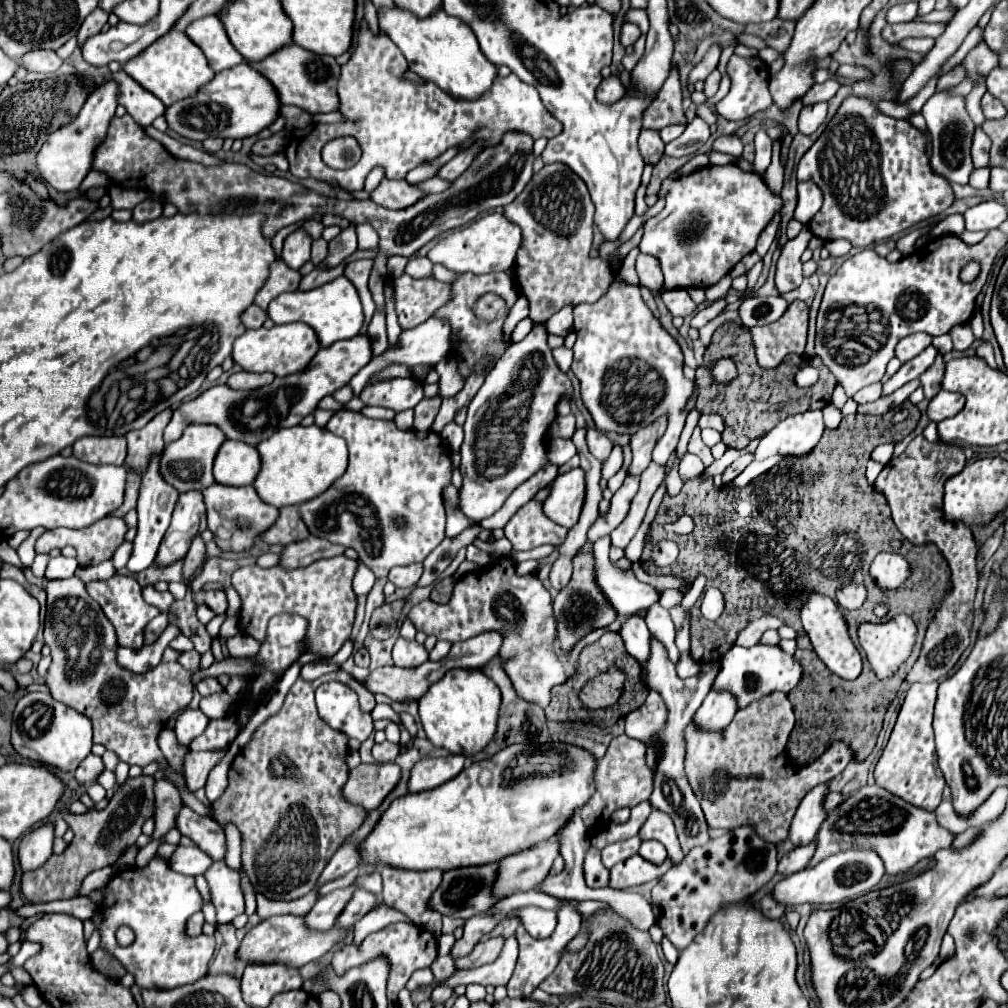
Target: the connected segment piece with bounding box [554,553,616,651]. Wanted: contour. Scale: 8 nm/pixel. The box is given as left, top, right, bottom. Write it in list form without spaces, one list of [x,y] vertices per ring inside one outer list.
[[[586,553],[582,555],[582,561],[574,561],[572,581],[554,599],[554,617],[558,623],[558,635],[564,651],[568,651],[588,631],[596,627],[608,627],[616,619],[614,609],[606,603],[604,595],[594,583],[594,555]]]

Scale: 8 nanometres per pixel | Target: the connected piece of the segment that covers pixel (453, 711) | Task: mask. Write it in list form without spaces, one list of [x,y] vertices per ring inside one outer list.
[[[454,669],[448,671],[448,675],[444,675],[438,683],[434,683],[426,695],[420,697],[418,707],[422,727],[432,745],[442,747],[454,755],[474,757],[490,743],[490,739],[494,739],[494,731],[498,729],[500,703],[502,695],[498,691],[498,685],[480,669]]]

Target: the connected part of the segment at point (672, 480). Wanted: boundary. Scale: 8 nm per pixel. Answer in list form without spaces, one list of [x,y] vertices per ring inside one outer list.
[[[678,461],[674,465],[674,469],[672,469],[672,473],[666,477],[666,485],[668,485],[668,495],[670,497],[676,497],[680,493],[680,489],[682,489],[682,479],[680,479],[676,467],[678,467]]]

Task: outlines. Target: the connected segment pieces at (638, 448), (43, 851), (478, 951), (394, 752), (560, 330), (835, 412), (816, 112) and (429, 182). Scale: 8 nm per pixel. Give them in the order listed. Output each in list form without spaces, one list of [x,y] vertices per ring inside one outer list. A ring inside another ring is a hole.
[[[662,415],[662,419],[656,419],[654,423],[642,427],[636,431],[636,435],[630,437],[632,447],[632,463],[628,467],[628,475],[640,475],[652,461],[652,449],[658,443],[658,439],[664,435],[668,425],[668,419]]]
[[[54,821],[40,823],[38,827],[34,827],[34,831],[26,833],[18,849],[22,869],[30,871],[40,867],[52,855],[52,843],[54,843]]]
[[[500,935],[500,937],[488,939],[486,943],[478,943],[470,955],[466,955],[464,959],[456,959],[454,965],[460,967],[460,969],[462,967],[472,969],[472,967],[480,967],[480,965],[486,965],[486,963],[494,963],[494,959],[498,959],[498,955],[502,951],[504,941],[506,939]]]
[[[384,741],[384,743],[376,743],[372,747],[372,757],[376,759],[376,763],[388,763],[388,761],[394,761],[400,753],[400,745],[394,745],[390,741]]]
[[[566,305],[555,313],[547,322],[546,328],[549,334],[566,336],[573,326],[572,306]]]
[[[830,403],[826,409],[822,409],[822,413],[824,413],[824,423],[826,423],[826,427],[830,427],[830,429],[838,427],[838,423],[840,423],[840,419],[842,419],[842,411],[840,411],[836,405]]]
[[[826,101],[814,103],[814,105],[804,105],[802,113],[800,113],[800,119],[798,119],[800,133],[802,135],[812,135],[820,127],[820,123],[824,123],[826,113],[828,113],[828,103]]]
[[[432,177],[432,179],[426,179],[426,181],[416,183],[416,187],[422,189],[422,191],[426,191],[426,193],[440,193],[448,185],[450,185],[450,181],[444,181],[444,179],[438,179],[438,177]]]

